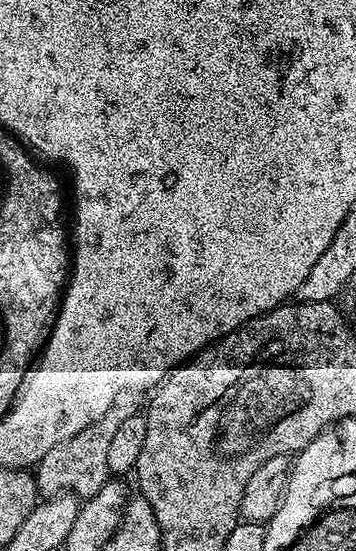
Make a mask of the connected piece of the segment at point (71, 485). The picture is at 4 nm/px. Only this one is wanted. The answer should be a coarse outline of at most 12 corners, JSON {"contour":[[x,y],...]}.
{"contour":[[124,402],[35,465],[41,497],[98,494]]}

